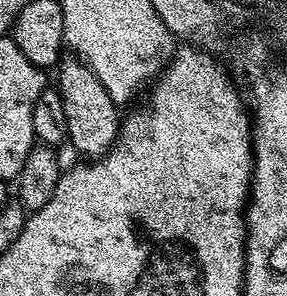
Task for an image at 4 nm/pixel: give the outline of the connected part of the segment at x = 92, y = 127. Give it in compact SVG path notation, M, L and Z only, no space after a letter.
M75 56L61 57L56 72L55 85L62 96L62 109L66 112L67 145L72 145L81 154L81 159L103 158L116 143L122 121L121 111L114 100L110 100L110 92L102 88L102 80L94 76L94 72L82 59Z

